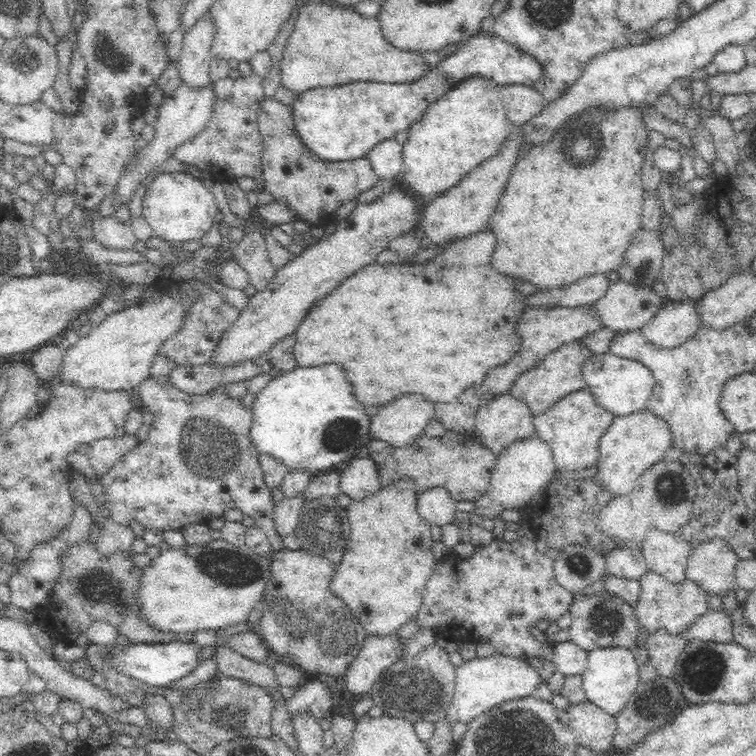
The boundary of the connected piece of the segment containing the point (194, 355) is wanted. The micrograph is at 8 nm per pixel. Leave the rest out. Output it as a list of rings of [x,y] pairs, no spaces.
[[[212,288],[206,289],[203,292],[202,300],[198,300],[196,306],[186,316],[184,328],[164,342],[162,350],[157,355],[170,357],[176,365],[198,366],[211,363],[214,361],[214,356],[218,354],[218,346],[221,346],[226,330],[240,318],[240,314],[242,311],[237,306],[232,306],[229,302],[224,301],[223,297],[215,295]]]

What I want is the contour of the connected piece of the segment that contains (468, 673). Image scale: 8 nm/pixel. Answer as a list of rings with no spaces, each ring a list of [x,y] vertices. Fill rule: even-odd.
[[[496,652],[491,656],[478,656],[455,667],[455,692],[446,716],[452,722],[468,724],[472,718],[482,714],[490,707],[515,698],[533,694],[538,686],[544,684],[540,668],[525,658]]]

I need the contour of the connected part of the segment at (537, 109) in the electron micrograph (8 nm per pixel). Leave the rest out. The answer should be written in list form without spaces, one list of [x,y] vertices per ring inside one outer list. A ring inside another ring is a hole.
[[[503,85],[501,101],[508,120],[514,125],[524,125],[538,116],[546,104],[543,94],[530,86]]]

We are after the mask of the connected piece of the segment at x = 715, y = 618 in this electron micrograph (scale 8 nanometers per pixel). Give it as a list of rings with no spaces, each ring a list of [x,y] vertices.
[[[709,609],[690,626],[688,631],[684,632],[684,636],[686,639],[698,637],[714,642],[732,642],[734,641],[732,615],[724,609]]]

